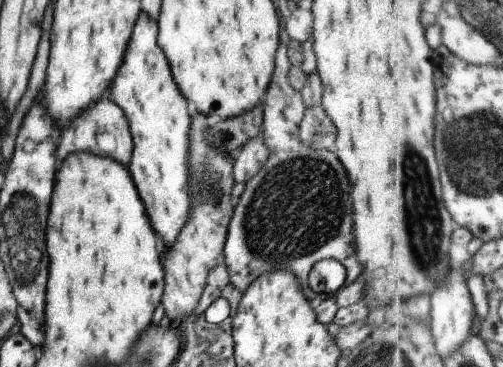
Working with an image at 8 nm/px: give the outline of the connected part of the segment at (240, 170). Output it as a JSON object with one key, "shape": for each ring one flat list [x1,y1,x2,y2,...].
{"shape":[[261,132,242,144,241,152,232,162,232,179,235,183,244,184,257,174,268,157,268,148,265,146]]}

